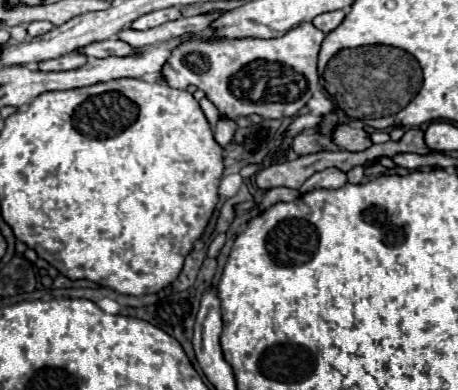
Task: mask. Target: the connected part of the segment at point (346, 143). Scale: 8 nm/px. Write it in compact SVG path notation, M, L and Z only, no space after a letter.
M339 124L333 134L333 140L339 148L349 150L349 152L363 152L369 146L373 146L369 134L363 128L355 128L349 124Z

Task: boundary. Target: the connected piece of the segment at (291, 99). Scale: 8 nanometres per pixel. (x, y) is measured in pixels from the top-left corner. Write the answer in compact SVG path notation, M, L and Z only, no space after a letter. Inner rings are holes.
M311 22L299 24L281 38L273 40L189 40L189 44L177 44L173 48L165 68L157 74L157 80L165 80L171 88L185 90L187 86L197 86L221 112L221 118L241 118L259 114L269 120L281 120L297 116L301 108L307 106L315 90L321 88L317 72L317 56L325 34Z

